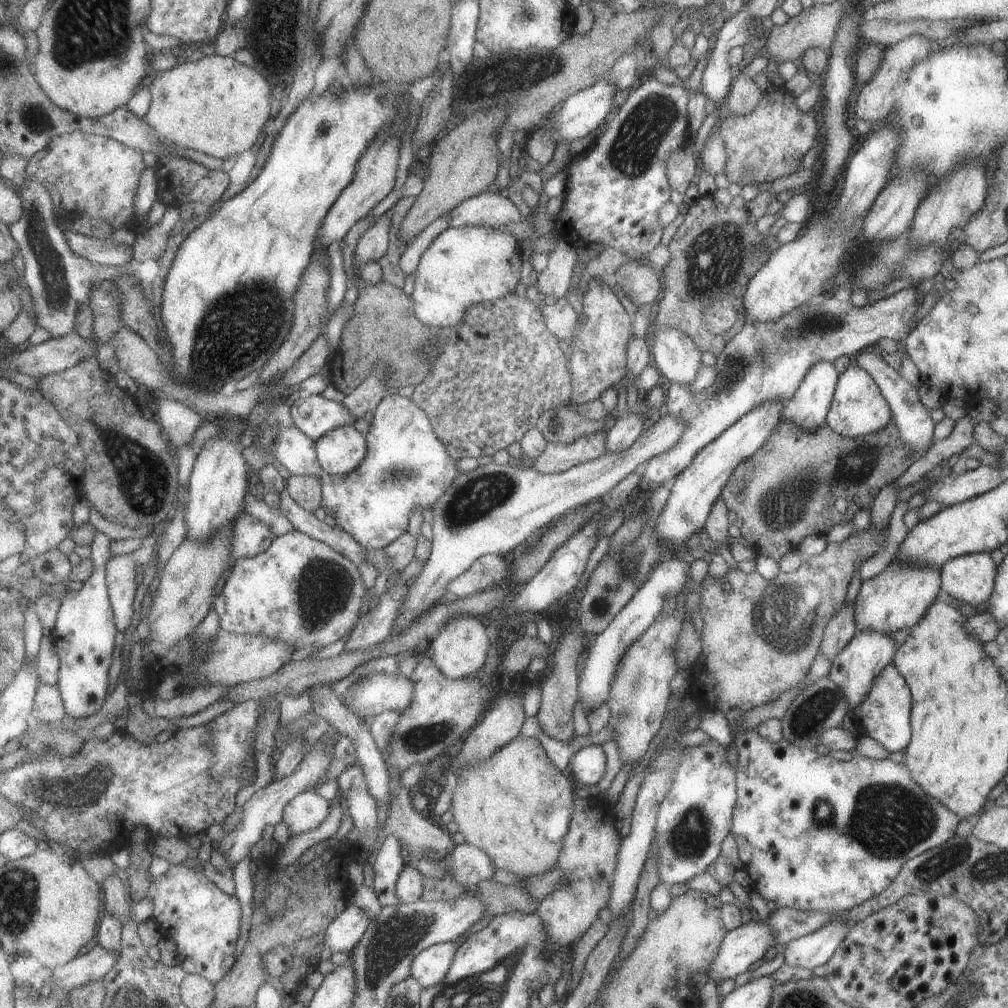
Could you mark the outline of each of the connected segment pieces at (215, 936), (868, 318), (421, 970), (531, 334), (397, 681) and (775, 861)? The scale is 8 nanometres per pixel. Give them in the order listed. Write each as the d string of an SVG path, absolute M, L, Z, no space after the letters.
M190 862L172 865L166 874L155 879L149 892L155 902L152 919L158 920L166 936L179 944L179 959L189 973L204 975L212 982L220 982L234 965L235 946L242 936L242 904L240 898L230 896L212 882L198 864Z
M912 286L863 307L856 306L850 299L840 301L832 297L804 304L771 323L744 323L740 333L731 338L724 350L716 356L717 377L712 386L698 394L692 394L688 389L690 385L671 384L664 410L672 413L675 417L680 417L685 422L685 431L676 446L652 457L638 470L644 476L640 486L651 491L659 485L670 485L694 460L700 449L716 440L729 426L740 420L745 412L751 411L752 408L766 401L780 401L782 404L788 402L800 386L808 369L818 361L834 362L844 354L852 357L858 354L862 348L878 343L880 338L892 338L892 340L902 344L914 330L910 322L914 322L920 304L918 287Z
M462 937L456 941L440 943L428 948L415 960L413 976L425 986L434 987L447 979L455 964Z
M514 294L506 299L477 304L467 313L467 320L463 324L459 324L458 327L445 327L443 333L445 334L445 338L441 345L441 355L435 364L433 374L421 385L415 387L415 391L411 397L431 416L431 421L439 437L447 444L452 456L458 460L466 457L476 457L477 459L482 458L482 456L495 457L500 451L504 449L508 450L514 442L521 443L530 430L538 427L538 423L545 412L556 408L558 405L572 403L572 398L575 394L573 370L569 356L563 348L564 342L548 326L542 307L538 308L534 302L530 302L527 298L520 298L518 294Z
M372 672L372 676L361 678L343 699L347 705L356 711L363 719L375 717L388 711L406 712L415 702L417 695L415 682L402 674L387 674L386 672Z
M756 729L742 733L735 740L734 746L738 753L736 769L737 801L733 810L734 834L738 848L739 860L754 882L756 892L766 902L774 902L778 907L788 907L801 911L822 911L836 917L842 912L848 912L855 906L866 902L874 895L880 894L898 876L902 865L916 855L922 854L948 839L951 839L960 824L961 818L946 808L939 800L929 795L913 778L910 769L904 762L895 762L889 757L873 759L860 754L854 754L851 761L839 761L832 756L820 755L816 748L801 749L788 741L768 742Z

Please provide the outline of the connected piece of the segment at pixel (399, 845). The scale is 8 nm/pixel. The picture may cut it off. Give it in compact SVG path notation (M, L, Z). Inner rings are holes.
M389 835L384 842L376 862L375 888L379 892L382 904L402 904L399 895L399 882L406 870L407 862L403 853L403 843L396 835Z

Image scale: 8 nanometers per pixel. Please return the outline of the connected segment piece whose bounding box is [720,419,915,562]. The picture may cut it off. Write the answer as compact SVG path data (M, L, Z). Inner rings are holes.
M894 419L878 432L856 438L838 434L827 422L815 431L807 431L792 421L782 420L768 442L736 466L721 490L720 498L736 514L735 524L758 556L770 556L779 562L786 552L797 549L803 538L826 536L837 524L850 522L862 507L870 507L882 487L895 482L914 459L911 448L899 435ZM835 500L846 500L846 508L836 510Z

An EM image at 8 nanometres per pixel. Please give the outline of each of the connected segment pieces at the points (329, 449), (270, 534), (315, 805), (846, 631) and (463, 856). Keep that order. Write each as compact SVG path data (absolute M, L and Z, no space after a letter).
M341 426L317 441L319 459L327 472L334 476L350 474L358 468L368 454L366 436L354 426Z
M242 512L236 522L233 568L240 559L255 557L267 551L278 538L272 527L246 512Z
M315 790L308 791L307 793L298 795L288 804L284 821L290 826L292 836L309 833L310 831L315 831L317 828L320 828L327 821L332 807L333 801L323 798Z
M844 604L823 630L823 641L821 642L819 652L831 662L856 636L857 628L854 613L854 604L850 607Z
M468 842L457 845L449 858L448 873L468 888L477 889L481 882L494 878L496 871L495 862L488 852Z

